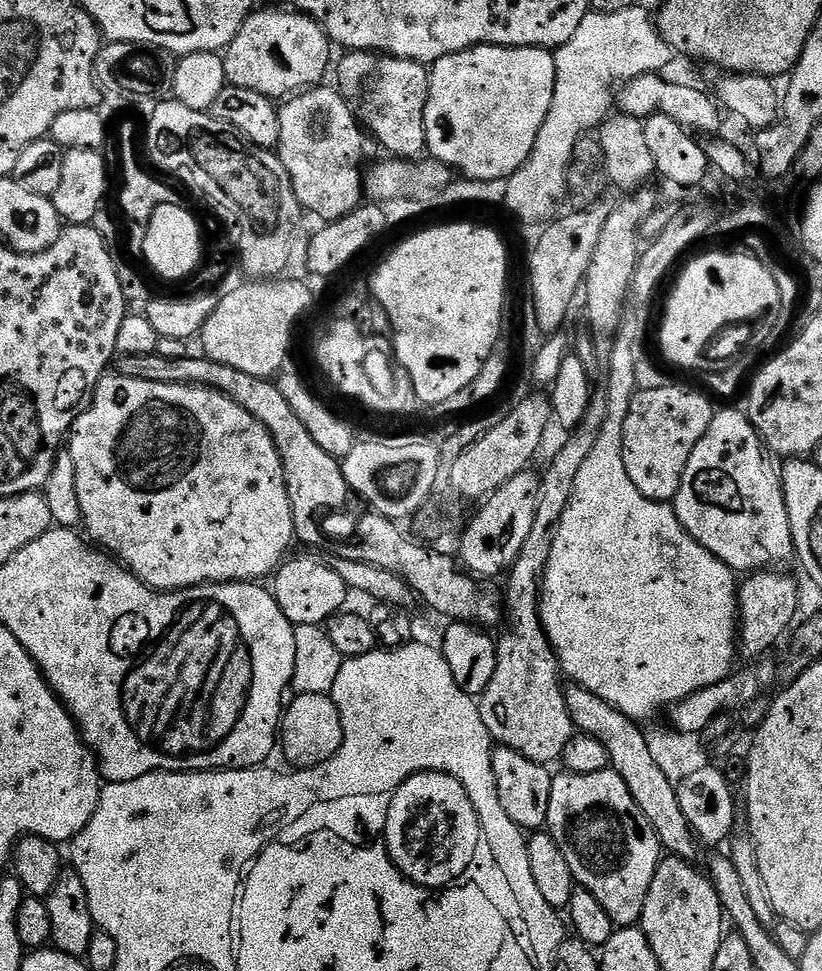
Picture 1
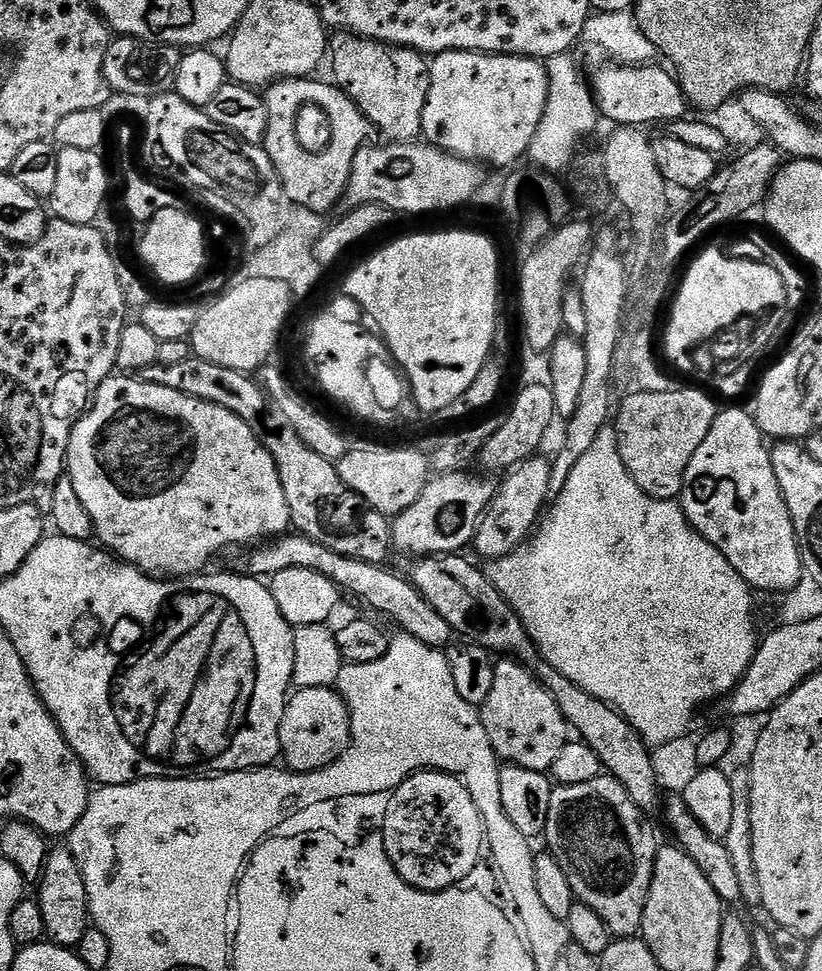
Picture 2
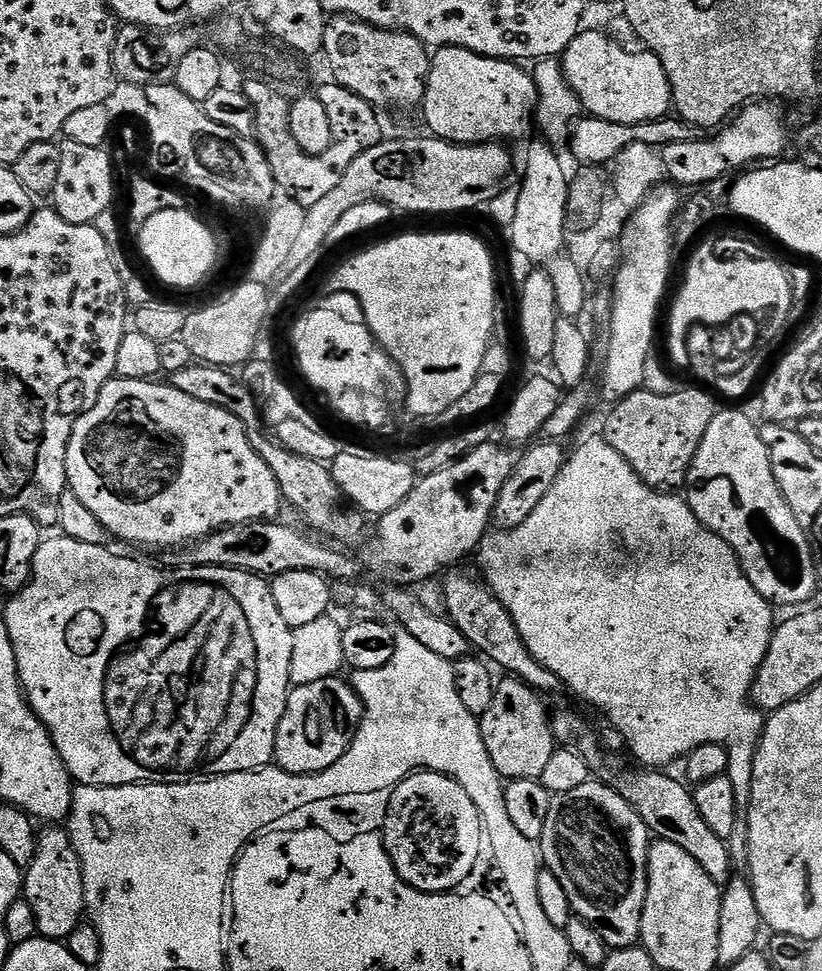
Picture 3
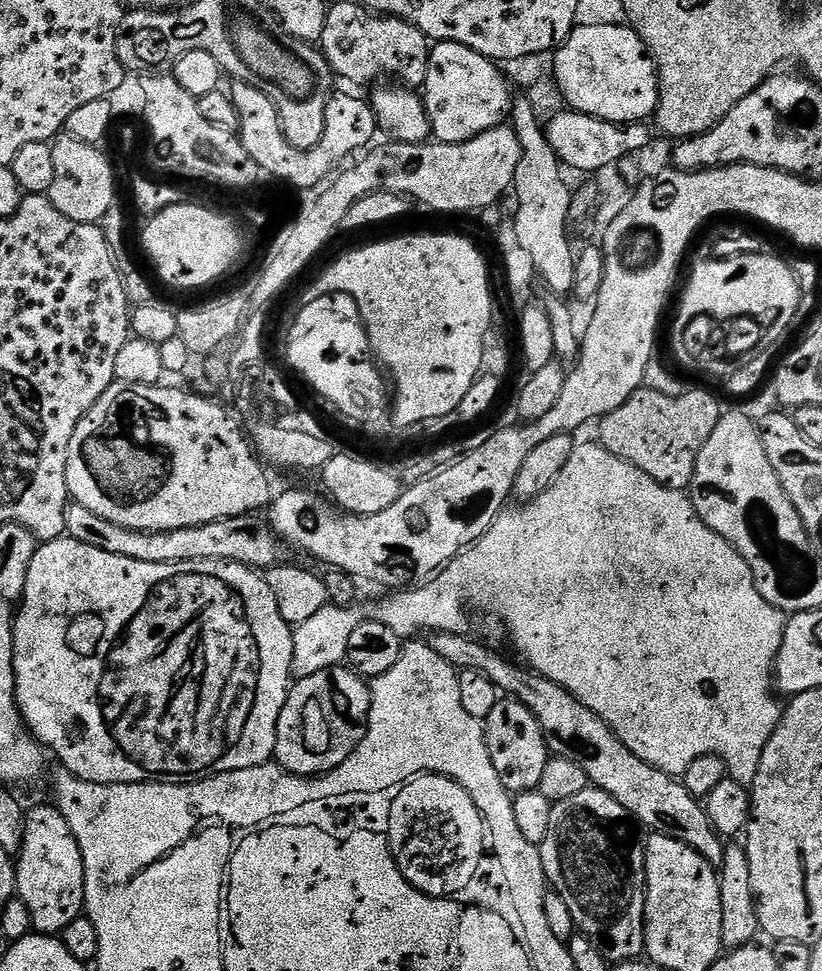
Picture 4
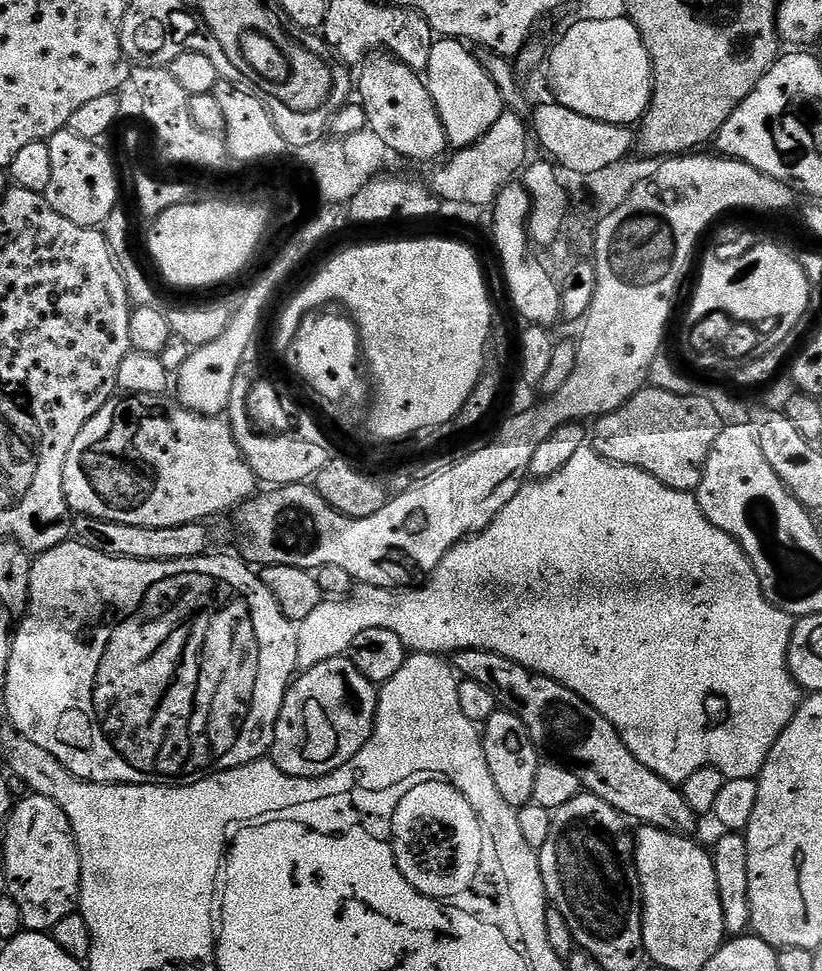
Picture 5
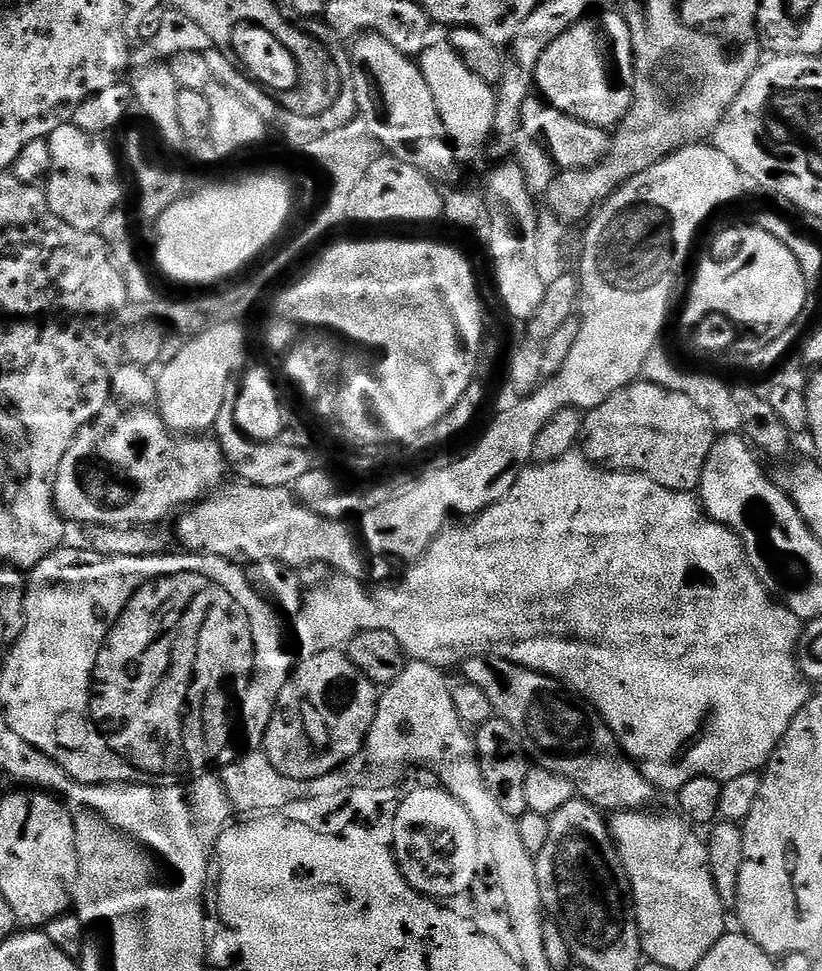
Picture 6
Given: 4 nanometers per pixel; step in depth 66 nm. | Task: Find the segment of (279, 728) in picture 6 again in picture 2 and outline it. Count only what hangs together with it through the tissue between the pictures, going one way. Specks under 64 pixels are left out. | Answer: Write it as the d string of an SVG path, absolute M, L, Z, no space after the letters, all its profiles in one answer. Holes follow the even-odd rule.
M335 687L302 688L289 695L280 727L280 756L291 771L317 772L330 766L348 749L351 741L352 719Z

